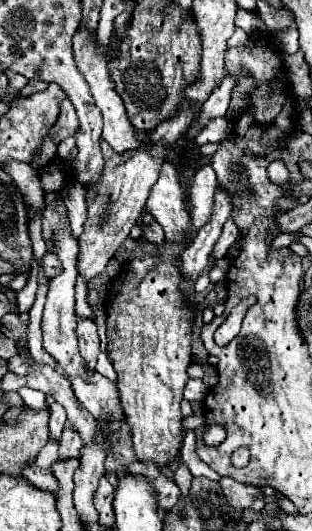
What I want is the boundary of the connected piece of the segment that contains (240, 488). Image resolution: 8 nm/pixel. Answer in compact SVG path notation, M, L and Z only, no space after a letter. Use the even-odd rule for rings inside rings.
M222 478L220 486L222 486L224 496L226 496L226 500L232 508L240 508L240 510L250 508L250 510L256 510L256 512L260 512L264 508L260 488L244 486L244 484L236 482L232 478Z

